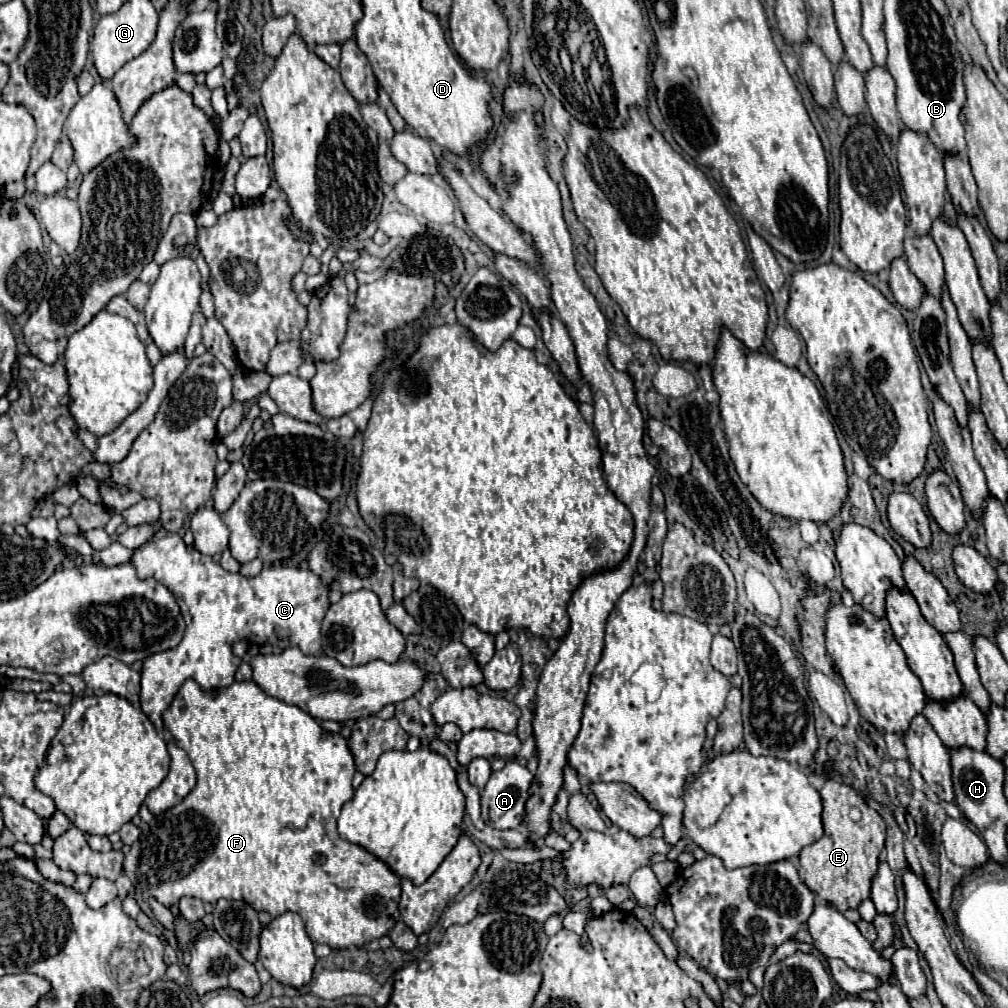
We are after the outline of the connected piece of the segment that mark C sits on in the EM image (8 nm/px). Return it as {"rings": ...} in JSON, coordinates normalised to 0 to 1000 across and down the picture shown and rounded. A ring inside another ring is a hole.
{"rings":[[[164,530],[158,532],[156,536],[148,536],[140,544],[134,546],[130,560],[136,565],[136,571],[140,575],[144,573],[154,573],[158,579],[168,583],[168,587],[174,591],[180,611],[184,615],[184,629],[180,637],[170,643],[162,645],[156,649],[150,649],[142,655],[142,665],[140,665],[140,704],[146,708],[146,712],[154,718],[156,724],[162,724],[162,706],[168,702],[172,696],[174,688],[178,687],[180,679],[184,675],[193,675],[201,687],[217,685],[227,681],[233,673],[233,665],[240,655],[230,647],[231,637],[235,635],[245,635],[249,639],[261,639],[269,637],[275,639],[277,643],[285,641],[297,641],[303,649],[318,649],[318,617],[322,613],[322,607],[326,605],[326,593],[324,593],[324,583],[309,565],[299,565],[283,560],[271,560],[271,562],[261,562],[261,565],[251,571],[243,573],[237,567],[227,567],[221,565],[217,560],[211,558],[209,552],[201,552],[195,546],[186,546],[182,534],[178,530]]]}

